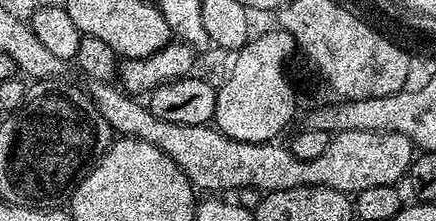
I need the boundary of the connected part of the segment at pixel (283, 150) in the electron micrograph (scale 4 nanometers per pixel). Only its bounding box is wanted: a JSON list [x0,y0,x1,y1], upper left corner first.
[86,81,414,197]

